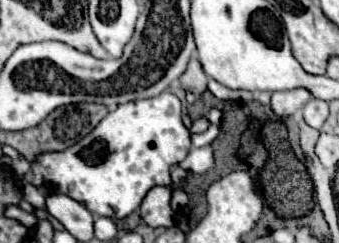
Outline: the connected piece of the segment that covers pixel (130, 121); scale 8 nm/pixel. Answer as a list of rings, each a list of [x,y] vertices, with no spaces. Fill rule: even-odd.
[[[163,91],[151,99],[123,103],[101,119],[101,123],[75,145],[63,151],[39,153],[31,163],[31,183],[45,193],[69,195],[95,215],[111,219],[127,217],[141,205],[151,187],[171,185],[171,167],[185,159],[191,139],[189,129],[181,123],[181,115],[181,101],[169,91]],[[93,139],[97,141],[89,145]]]

